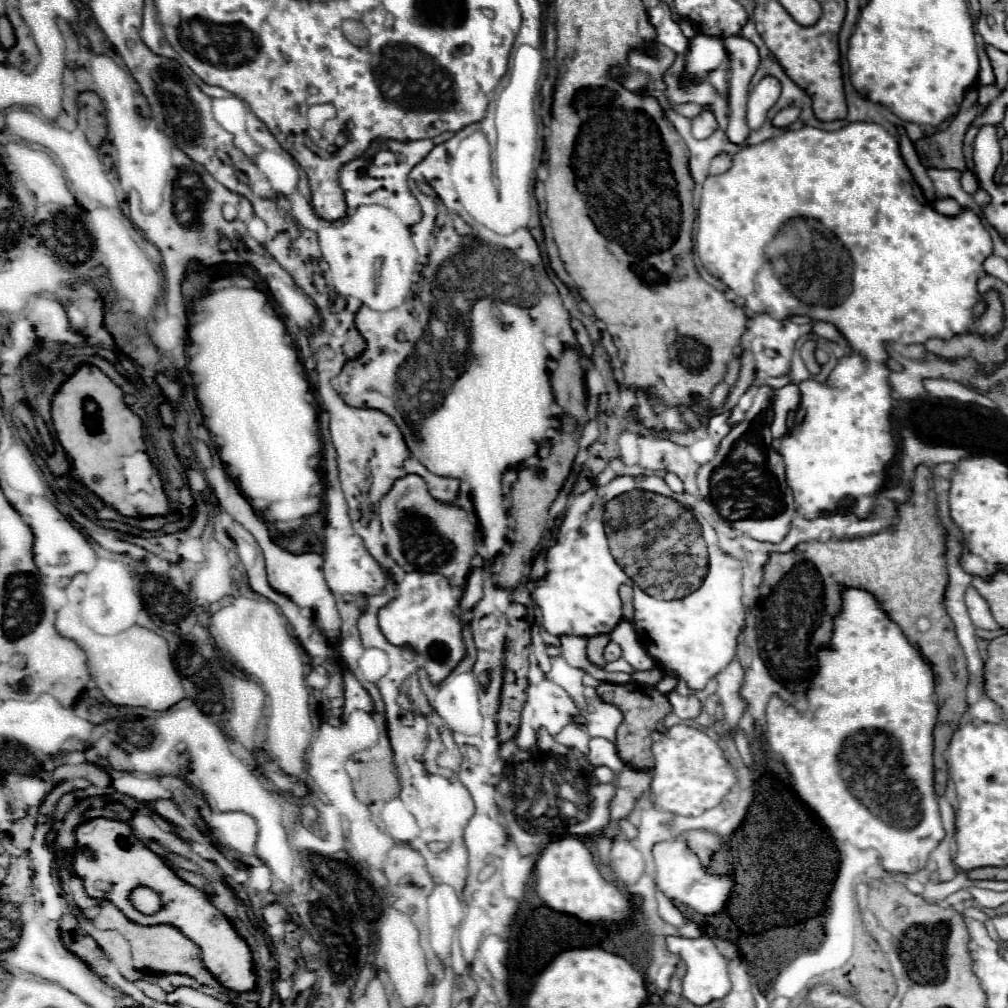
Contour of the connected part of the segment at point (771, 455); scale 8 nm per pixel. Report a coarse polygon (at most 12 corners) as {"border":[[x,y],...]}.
{"border":[[775,389],[697,471],[737,531],[779,543],[797,511],[773,447]]}

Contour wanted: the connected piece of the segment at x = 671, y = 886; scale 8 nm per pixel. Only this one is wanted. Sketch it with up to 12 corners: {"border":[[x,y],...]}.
{"border":[[685,841],[653,847],[669,899],[719,913],[733,879],[707,873]]}

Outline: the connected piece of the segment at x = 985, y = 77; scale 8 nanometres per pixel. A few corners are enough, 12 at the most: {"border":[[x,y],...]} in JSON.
{"border":[[975,31],[981,69],[977,85],[995,85],[993,67],[985,55],[983,37]]}

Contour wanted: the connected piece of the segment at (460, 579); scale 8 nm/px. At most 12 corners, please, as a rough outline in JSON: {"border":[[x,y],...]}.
{"border":[[419,475],[381,499],[387,553],[465,585],[475,525]]}

